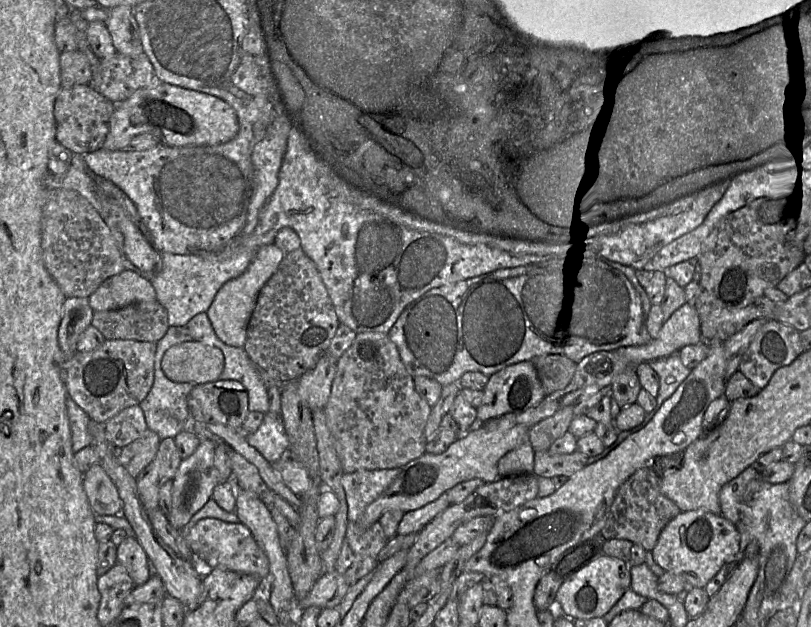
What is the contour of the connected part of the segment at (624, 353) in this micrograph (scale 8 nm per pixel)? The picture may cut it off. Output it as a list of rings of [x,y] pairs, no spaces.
[[[686,302],[663,323],[656,338],[642,346],[623,347],[616,351],[626,361],[637,365],[678,353],[682,347],[702,341],[697,311],[693,303]]]

